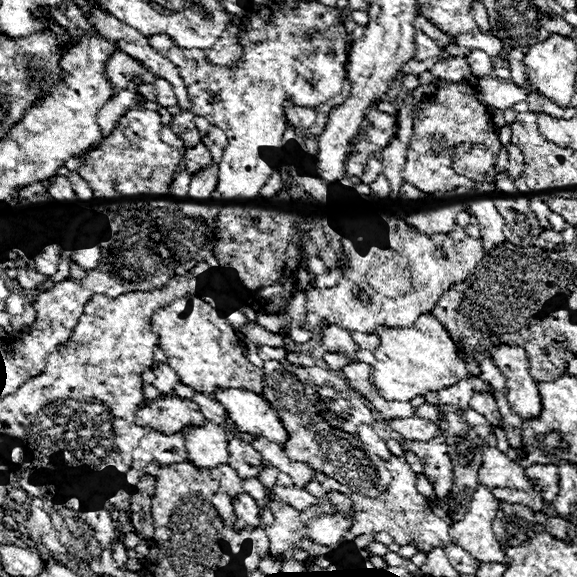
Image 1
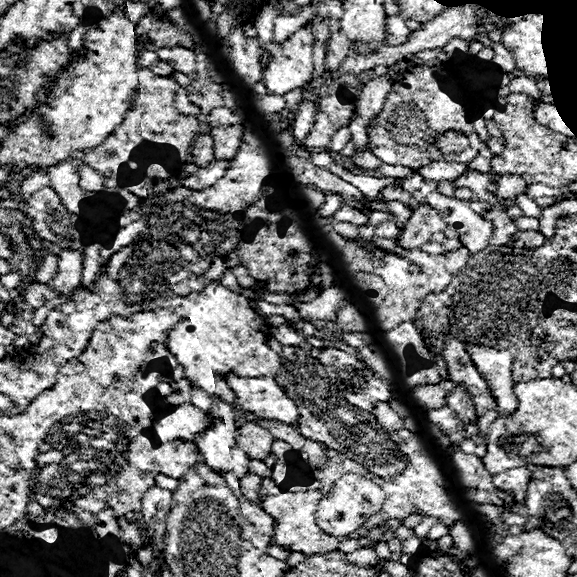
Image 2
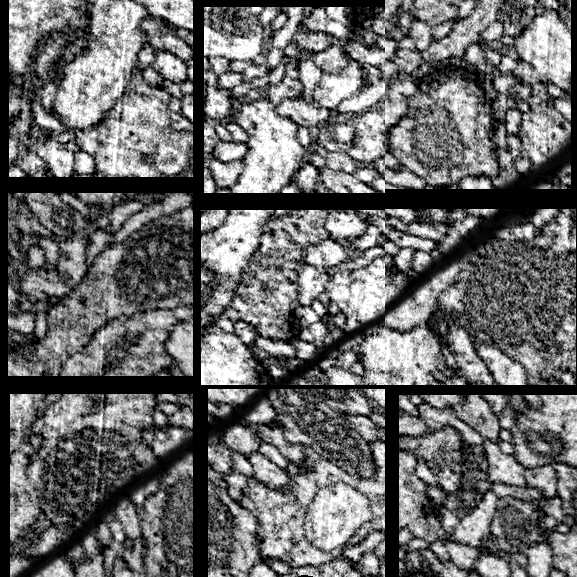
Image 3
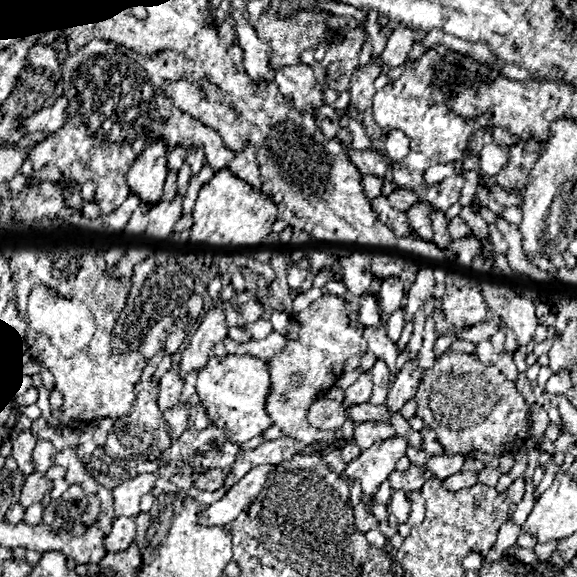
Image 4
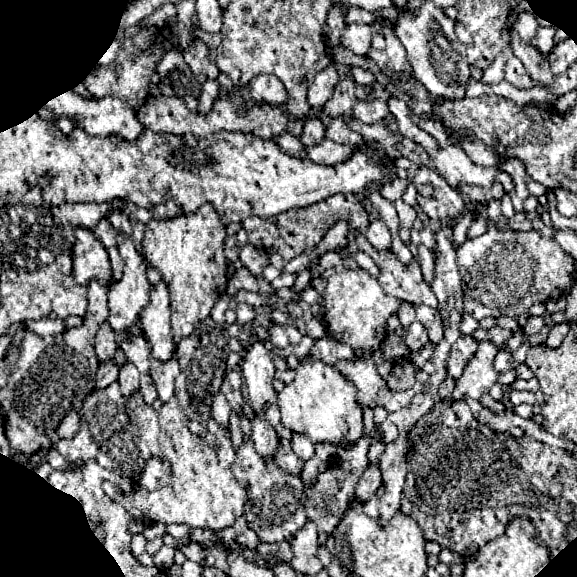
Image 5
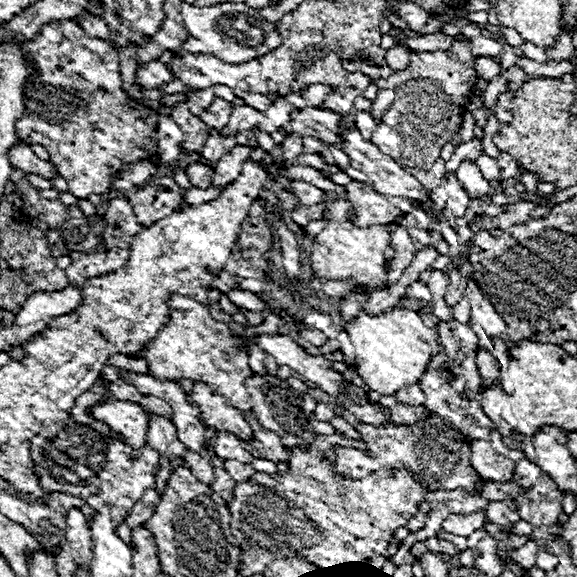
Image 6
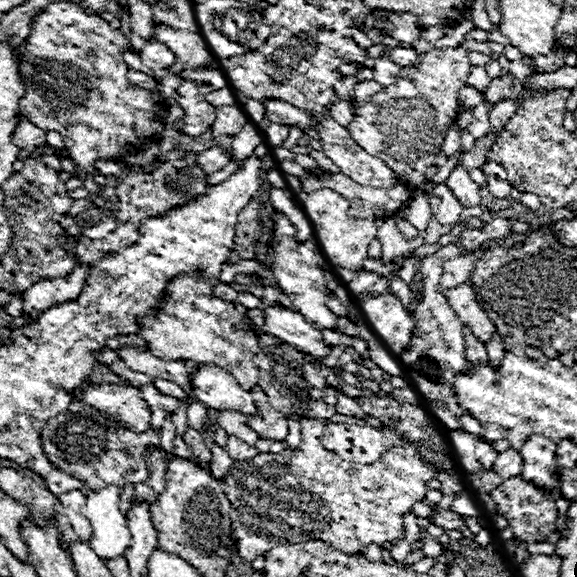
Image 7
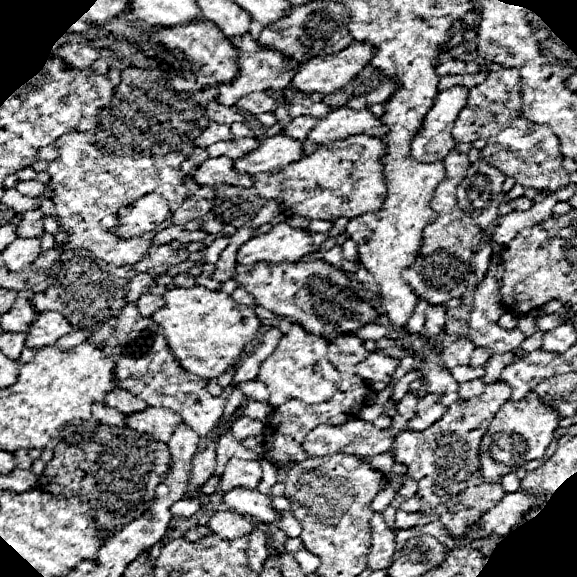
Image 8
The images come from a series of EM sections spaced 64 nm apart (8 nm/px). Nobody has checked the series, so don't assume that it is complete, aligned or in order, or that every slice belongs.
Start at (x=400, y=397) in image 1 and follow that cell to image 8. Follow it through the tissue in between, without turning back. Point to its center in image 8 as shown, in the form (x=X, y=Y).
(x=205, y=332)

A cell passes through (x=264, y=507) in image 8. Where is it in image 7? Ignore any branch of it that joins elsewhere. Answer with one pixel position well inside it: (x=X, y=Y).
(x=467, y=192)

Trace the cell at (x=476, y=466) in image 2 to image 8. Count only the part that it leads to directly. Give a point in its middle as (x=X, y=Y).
(x=47, y=328)

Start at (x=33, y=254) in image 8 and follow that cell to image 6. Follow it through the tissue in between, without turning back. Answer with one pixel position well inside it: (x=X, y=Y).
(x=464, y=525)

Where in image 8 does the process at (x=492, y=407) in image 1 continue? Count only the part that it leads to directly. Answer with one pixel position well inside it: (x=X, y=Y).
(x=125, y=402)

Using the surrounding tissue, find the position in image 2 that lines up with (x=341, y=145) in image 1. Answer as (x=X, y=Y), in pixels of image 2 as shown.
(x=308, y=125)

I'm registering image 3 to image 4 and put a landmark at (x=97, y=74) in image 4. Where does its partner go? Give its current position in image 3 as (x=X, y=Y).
(x=66, y=485)

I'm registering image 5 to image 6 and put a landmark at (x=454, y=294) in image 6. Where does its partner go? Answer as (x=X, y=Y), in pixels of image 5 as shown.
(x=403, y=402)

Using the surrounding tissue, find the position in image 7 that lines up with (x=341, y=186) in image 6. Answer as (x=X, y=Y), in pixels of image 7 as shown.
(x=325, y=181)

